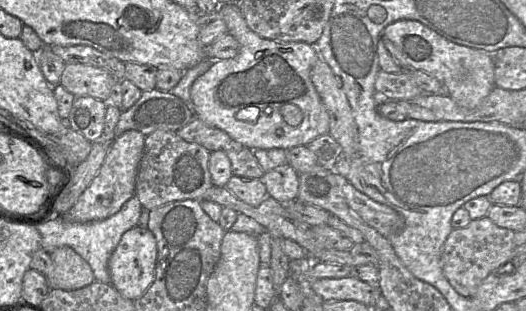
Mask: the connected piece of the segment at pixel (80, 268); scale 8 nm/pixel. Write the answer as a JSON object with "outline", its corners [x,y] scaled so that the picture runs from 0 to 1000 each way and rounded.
{"outline":[[[110,794],[95,826],[97,875],[87,884],[95,929],[144,932],[181,904],[171,852],[135,794]]]}

